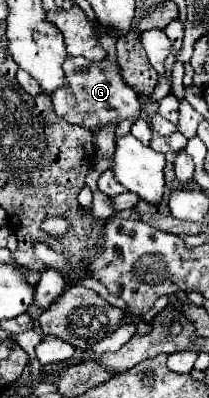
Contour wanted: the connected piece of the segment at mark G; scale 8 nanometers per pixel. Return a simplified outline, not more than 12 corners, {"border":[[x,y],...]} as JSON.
{"border":[[66,55],[54,109],[96,131],[140,119],[138,95],[108,59]]}

